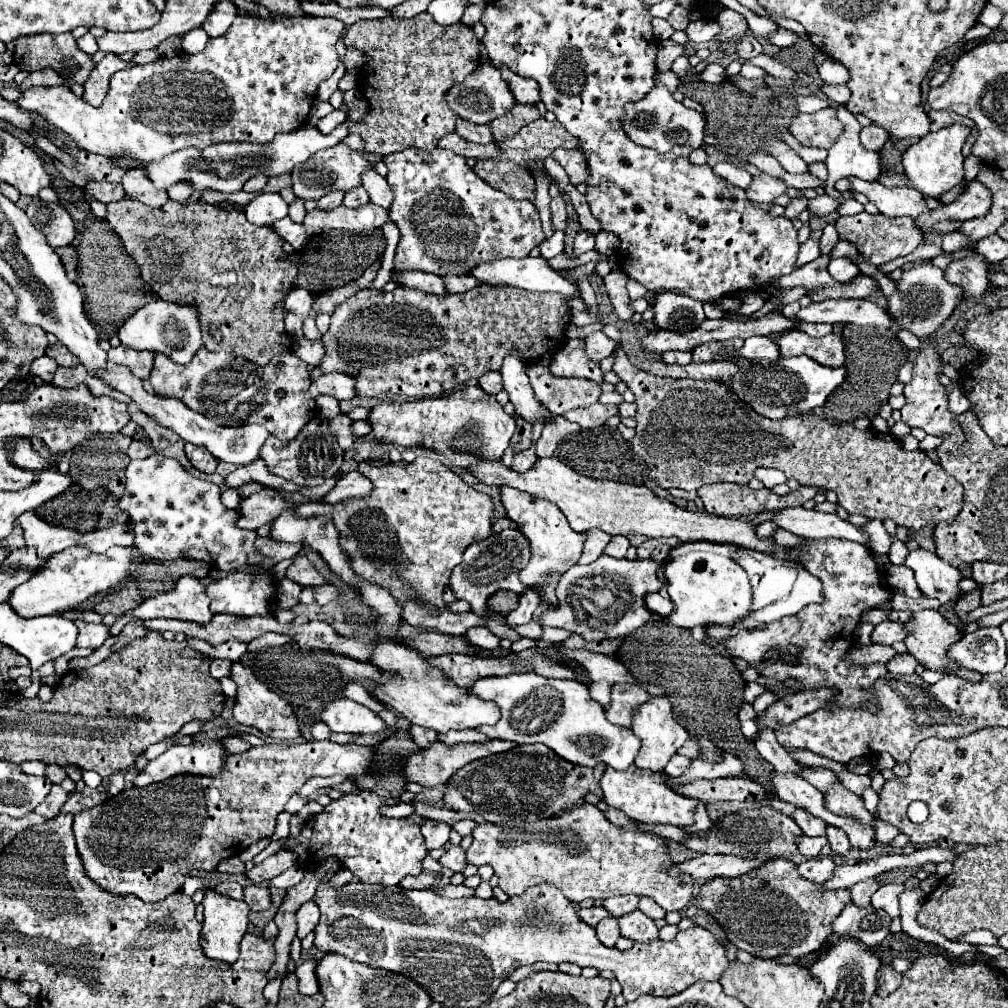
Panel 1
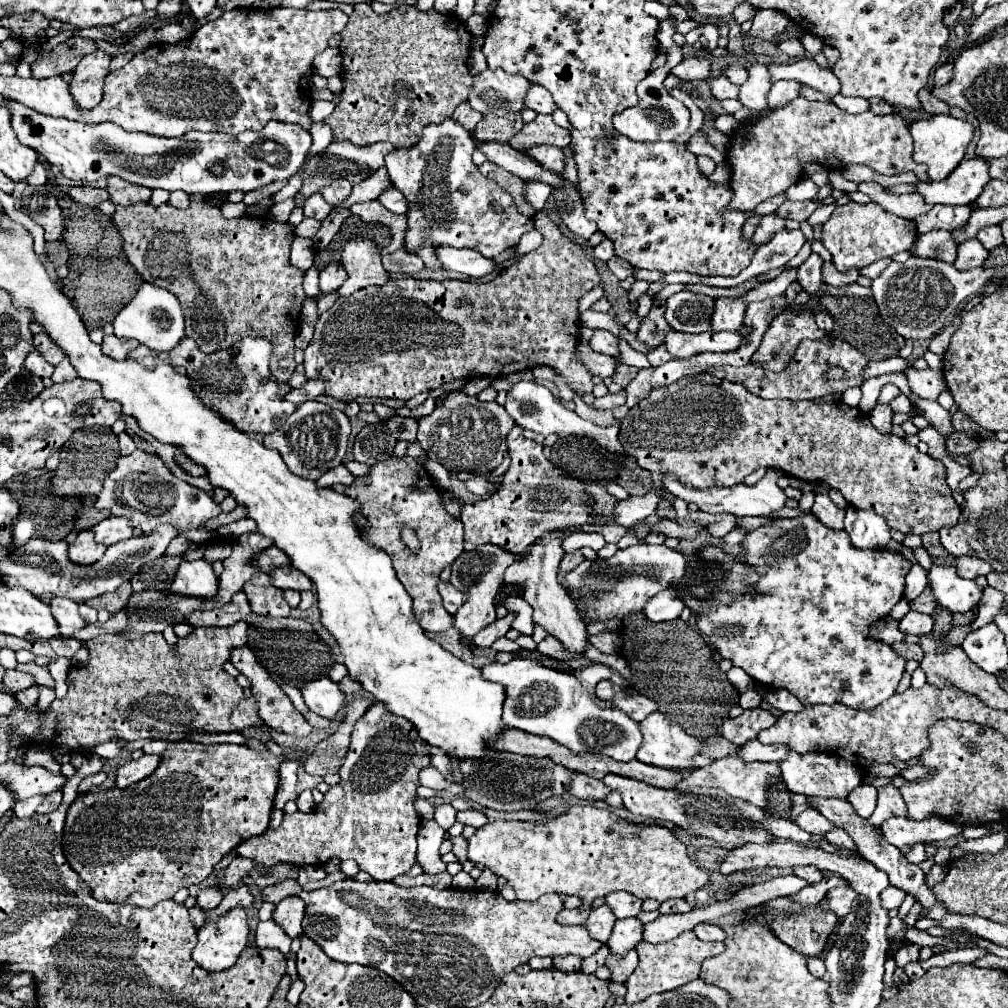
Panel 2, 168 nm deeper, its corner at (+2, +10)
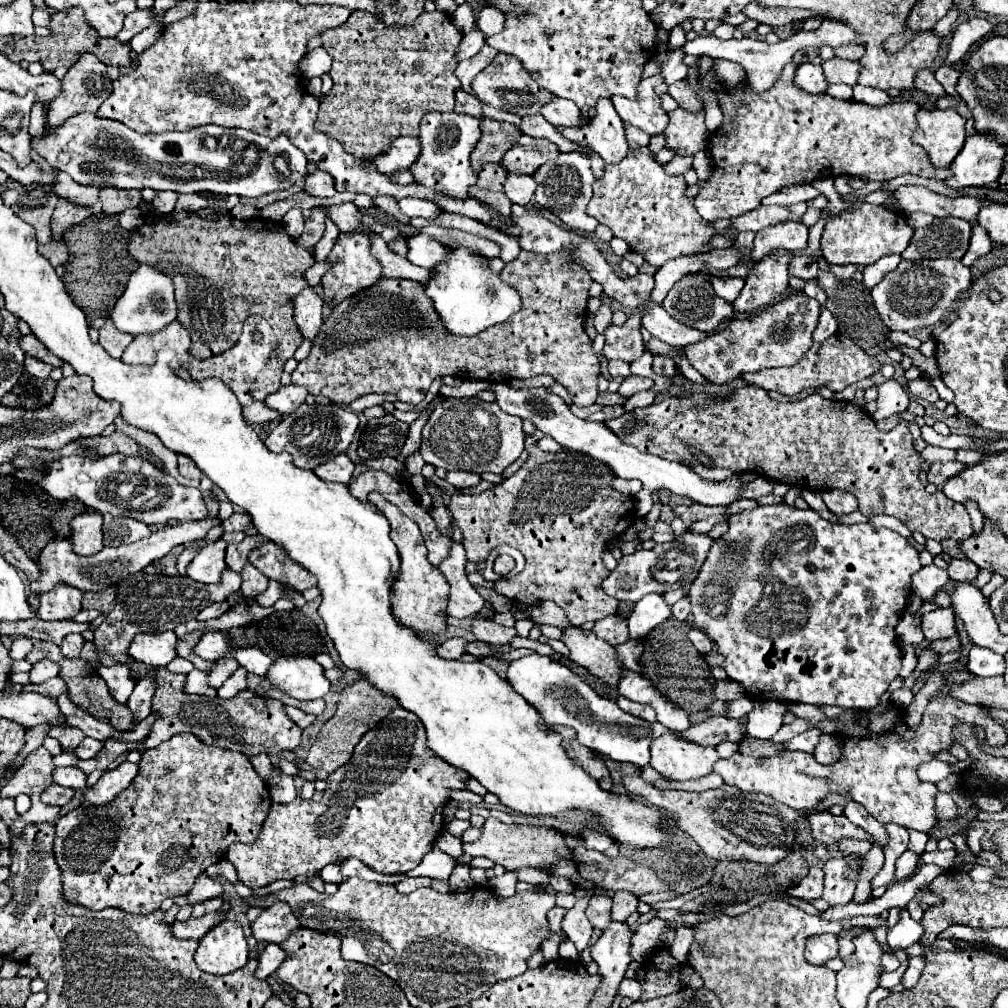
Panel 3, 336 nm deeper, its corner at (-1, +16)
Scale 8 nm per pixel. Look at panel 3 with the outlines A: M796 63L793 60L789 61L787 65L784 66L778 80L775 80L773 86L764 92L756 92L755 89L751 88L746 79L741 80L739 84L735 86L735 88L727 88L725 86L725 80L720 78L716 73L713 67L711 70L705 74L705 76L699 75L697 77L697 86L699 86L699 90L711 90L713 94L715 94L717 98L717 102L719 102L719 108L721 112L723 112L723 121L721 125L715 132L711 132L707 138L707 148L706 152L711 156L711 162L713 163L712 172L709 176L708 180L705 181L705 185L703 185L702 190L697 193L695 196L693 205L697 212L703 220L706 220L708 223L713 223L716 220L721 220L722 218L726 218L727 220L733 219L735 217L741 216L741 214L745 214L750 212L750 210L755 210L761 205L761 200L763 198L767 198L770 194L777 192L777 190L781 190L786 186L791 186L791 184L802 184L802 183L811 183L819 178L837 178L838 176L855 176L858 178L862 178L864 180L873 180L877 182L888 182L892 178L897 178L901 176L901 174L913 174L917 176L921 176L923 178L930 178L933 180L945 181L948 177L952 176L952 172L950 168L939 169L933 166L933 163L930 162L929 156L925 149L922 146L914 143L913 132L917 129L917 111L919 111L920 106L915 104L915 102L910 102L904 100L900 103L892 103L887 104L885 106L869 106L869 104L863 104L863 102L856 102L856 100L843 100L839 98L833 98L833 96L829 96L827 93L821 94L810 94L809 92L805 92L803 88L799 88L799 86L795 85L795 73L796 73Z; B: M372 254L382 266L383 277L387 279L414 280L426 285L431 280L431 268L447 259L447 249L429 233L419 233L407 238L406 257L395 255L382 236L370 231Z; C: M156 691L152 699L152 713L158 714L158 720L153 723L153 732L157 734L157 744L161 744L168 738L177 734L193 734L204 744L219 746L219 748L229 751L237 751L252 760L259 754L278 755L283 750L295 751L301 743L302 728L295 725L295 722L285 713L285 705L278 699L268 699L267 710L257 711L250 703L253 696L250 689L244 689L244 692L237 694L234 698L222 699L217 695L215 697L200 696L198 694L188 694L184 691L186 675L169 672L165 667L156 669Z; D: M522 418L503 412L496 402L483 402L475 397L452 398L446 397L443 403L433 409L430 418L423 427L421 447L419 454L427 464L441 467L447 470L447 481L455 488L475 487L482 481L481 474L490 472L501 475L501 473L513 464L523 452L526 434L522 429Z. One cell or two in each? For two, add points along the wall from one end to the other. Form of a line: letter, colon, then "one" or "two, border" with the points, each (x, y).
A: one
B: two, border (405, 257), (412, 263), (429, 269)
C: one
D: two, border (447, 471), (466, 470), (473, 471), (479, 475)

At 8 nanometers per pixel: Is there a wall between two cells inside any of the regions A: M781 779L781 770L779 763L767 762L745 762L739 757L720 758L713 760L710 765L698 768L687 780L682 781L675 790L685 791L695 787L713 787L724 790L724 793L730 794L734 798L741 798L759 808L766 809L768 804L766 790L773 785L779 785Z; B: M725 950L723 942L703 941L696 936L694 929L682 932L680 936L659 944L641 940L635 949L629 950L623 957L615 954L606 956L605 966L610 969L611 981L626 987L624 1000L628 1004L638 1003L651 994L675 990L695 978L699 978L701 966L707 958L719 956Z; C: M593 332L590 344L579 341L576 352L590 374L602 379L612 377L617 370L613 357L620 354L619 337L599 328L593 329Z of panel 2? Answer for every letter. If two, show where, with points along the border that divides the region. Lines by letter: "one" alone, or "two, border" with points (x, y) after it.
A: one
B: two, border (635, 949), (638, 959), (636, 967), (623, 983)
C: two, border (588, 345), (595, 351), (606, 353), (612, 357)

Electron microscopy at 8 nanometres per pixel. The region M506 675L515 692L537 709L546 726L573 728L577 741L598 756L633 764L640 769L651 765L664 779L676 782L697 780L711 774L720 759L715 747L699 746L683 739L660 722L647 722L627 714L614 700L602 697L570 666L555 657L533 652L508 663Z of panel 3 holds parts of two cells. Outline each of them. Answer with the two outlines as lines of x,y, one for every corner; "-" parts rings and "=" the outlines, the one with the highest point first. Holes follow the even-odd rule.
533,652
508,663
507,681
515,692
521,694
537,709
548,727
571,727
583,747
619,763
633,764
643,769
650,766
650,746
653,739
667,731
660,722
652,723
627,714
614,700
602,697
577,676
572,668
555,657
=
667,729
650,746
650,765
664,779
697,780
711,774
720,759
715,747
699,746

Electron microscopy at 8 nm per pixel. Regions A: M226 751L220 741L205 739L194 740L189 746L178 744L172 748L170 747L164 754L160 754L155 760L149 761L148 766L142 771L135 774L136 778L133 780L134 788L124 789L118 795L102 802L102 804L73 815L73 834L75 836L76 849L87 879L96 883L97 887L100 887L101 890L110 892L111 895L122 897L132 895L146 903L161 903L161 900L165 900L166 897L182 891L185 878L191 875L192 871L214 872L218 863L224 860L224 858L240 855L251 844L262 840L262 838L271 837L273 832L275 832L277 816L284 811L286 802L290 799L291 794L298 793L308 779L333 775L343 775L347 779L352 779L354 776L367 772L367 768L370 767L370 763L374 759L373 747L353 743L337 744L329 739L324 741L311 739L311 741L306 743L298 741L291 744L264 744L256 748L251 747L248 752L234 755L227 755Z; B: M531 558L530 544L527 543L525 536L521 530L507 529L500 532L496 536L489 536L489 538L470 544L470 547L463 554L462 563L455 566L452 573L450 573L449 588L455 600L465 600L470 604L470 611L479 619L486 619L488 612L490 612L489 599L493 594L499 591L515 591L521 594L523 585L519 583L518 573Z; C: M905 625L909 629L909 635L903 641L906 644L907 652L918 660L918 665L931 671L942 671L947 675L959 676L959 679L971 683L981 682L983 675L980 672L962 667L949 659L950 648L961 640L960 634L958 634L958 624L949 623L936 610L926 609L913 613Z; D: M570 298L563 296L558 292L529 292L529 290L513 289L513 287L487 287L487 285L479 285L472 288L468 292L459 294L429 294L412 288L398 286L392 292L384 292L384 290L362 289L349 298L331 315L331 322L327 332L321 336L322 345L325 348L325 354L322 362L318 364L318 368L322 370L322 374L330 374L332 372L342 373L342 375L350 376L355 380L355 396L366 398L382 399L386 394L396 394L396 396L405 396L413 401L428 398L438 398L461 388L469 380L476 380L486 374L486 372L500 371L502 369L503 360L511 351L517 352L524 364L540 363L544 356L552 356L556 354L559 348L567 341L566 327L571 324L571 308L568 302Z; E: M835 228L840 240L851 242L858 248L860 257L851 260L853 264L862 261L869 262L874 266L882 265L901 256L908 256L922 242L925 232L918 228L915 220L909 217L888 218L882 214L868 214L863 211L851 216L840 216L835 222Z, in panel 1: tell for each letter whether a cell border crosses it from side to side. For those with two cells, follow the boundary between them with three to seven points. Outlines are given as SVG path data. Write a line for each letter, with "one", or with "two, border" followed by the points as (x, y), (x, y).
A: two, border (227, 755), (215, 775), (182, 773), (142, 787), (135, 787)
B: one
C: one
D: one
E: one

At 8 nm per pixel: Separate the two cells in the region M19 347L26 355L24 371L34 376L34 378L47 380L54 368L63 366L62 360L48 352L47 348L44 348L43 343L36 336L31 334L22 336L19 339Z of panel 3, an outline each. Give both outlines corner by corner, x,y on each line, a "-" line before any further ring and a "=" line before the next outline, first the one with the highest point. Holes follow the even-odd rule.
31,334
22,336
19,339
19,347
25,352
26,356
42,360
42,362
54,366
54,368
63,366
62,360
51,354
51,352
48,352
47,348
44,348
43,343
36,336
32,336
=
26,356
24,361
24,371
34,376
34,378
40,378
41,380
47,380
50,378
51,371
54,370
54,366
37,360
31,356

